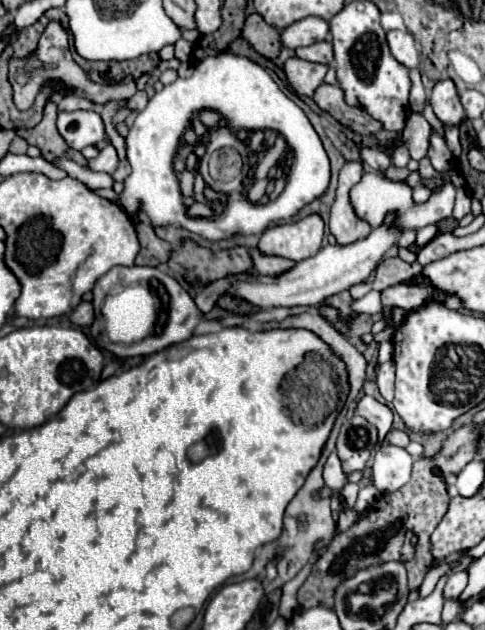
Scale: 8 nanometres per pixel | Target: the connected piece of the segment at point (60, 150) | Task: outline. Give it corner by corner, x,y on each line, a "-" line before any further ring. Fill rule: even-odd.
47,102
45,112
43,112
43,120
31,130
17,130
17,134
23,136
27,140
27,144
37,146
41,150
41,156
47,162
53,162
59,156
67,156
81,166
87,166
87,160
83,158
83,154
65,144
65,140
57,132
55,120
57,120
57,106
53,102

